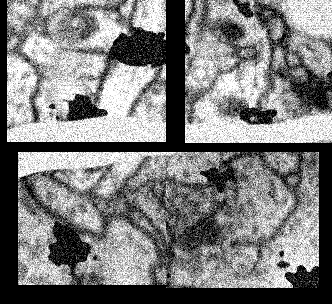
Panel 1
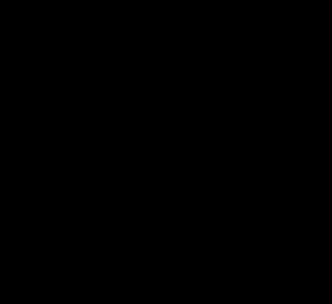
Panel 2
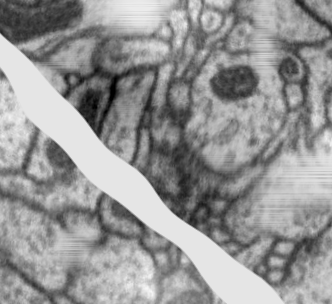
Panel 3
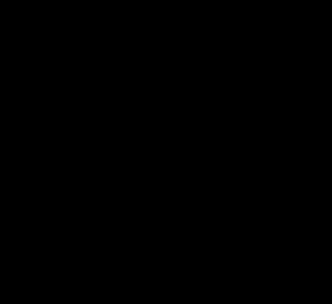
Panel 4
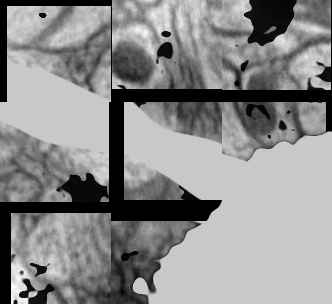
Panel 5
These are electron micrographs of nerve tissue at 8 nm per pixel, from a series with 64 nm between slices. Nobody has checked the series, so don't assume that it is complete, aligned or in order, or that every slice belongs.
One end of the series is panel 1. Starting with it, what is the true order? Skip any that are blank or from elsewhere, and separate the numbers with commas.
1, 5, 3

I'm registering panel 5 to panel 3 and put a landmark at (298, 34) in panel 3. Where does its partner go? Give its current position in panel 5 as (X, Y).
(66, 39)

